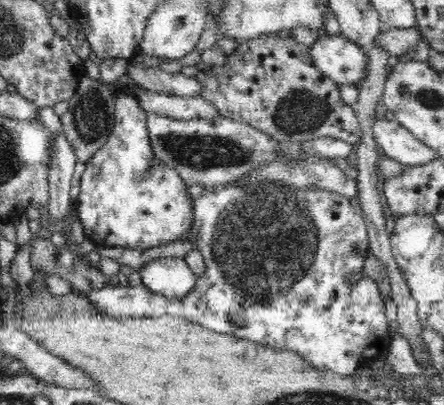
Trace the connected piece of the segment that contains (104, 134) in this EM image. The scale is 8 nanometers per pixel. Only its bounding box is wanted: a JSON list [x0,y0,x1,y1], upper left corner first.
[60,74,115,164]

